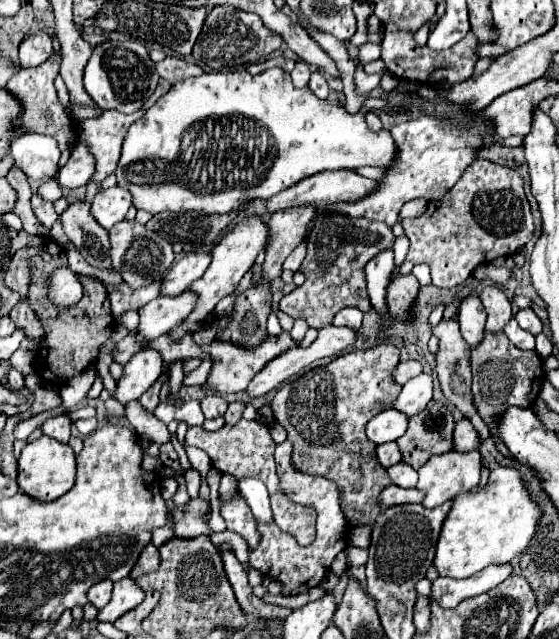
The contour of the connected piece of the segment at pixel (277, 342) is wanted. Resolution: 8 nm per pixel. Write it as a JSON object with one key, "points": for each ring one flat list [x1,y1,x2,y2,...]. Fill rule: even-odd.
{"points":[[282,333,280,337,268,337,260,347,256,349,244,349,244,347,238,347,234,343,210,343,210,345,202,345,200,351,198,351,198,357,204,357,204,359,210,359,212,361,212,369,206,377,206,383,204,383,204,389,206,391,214,391,214,393,220,393,220,395,228,395,228,393,240,393,248,387,250,379,274,357,278,357,280,353,284,353,286,349,290,347,298,347,298,343,292,341,290,333]]}

